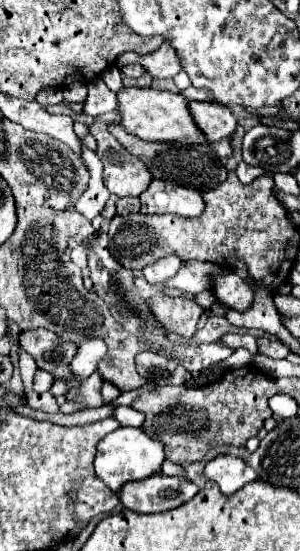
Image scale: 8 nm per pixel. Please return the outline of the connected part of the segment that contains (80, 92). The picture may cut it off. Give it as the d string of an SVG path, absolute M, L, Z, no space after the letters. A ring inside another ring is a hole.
M75 82L73 86L63 90L65 102L85 102L87 100L87 86L83 82Z

